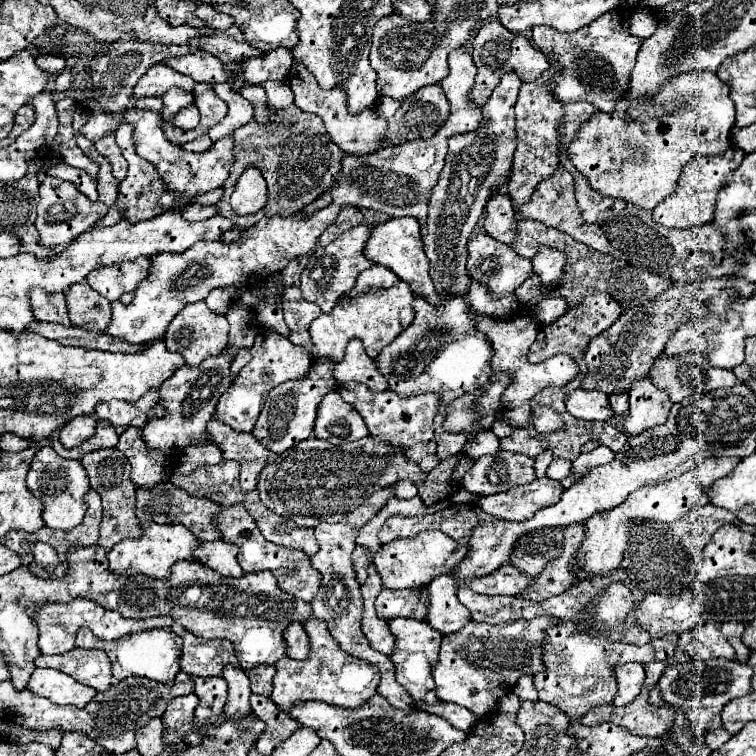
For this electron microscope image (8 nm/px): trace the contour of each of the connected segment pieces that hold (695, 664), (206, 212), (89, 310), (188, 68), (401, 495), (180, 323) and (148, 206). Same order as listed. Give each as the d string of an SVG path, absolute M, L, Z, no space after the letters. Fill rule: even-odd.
M694 659L688 663L668 665L658 681L658 689L668 705L678 707L686 713L691 729L695 733L707 732L722 727L720 711L728 701L750 693L750 677L752 669L746 663L728 661L728 659L708 659L708 661Z
M192 203L192 205L184 207L184 209L180 209L180 215L190 223L198 223L198 221L204 221L204 219L216 215L216 207L202 207L202 205Z
M88 283L70 285L66 305L70 311L72 325L104 333L110 323L110 303L104 301L104 297L100 297L94 289L90 289Z
M198 49L196 53L164 59L162 63L176 69L178 73L192 75L194 81L206 81L206 83L212 83L212 85L218 83L218 81L230 81L222 63L212 53L206 53L202 49Z
M410 481L394 483L394 485L392 485L392 489L396 489L394 493L396 493L396 497L398 497L398 499L412 499L412 497L418 493L418 489L416 489Z
M204 301L186 305L172 319L172 323L168 325L168 331L164 335L164 345L168 347L168 351L180 353L190 367L200 365L204 359L208 359L212 355L220 355L224 351L226 343L228 343L228 321L226 321L226 317L212 313Z
M120 123L118 129L114 131L116 135L116 143L124 155L124 159L130 163L128 167L128 175L124 181L120 181L120 197L118 197L118 203L126 207L126 213L124 213L124 219L130 221L130 223L138 223L138 221L144 221L144 219L152 219L156 215L160 215L160 207L156 205L160 193L164 191L164 181L160 181L156 169L152 163L144 161L138 153L136 153L136 147L134 147L134 137L132 137L132 125L128 123Z

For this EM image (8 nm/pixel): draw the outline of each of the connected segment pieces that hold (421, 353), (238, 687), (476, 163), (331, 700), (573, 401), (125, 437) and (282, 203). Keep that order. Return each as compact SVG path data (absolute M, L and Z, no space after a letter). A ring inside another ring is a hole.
M462 297L450 299L442 307L432 307L424 299L414 299L414 321L412 325L396 337L388 347L380 351L376 357L378 369L388 379L388 387L396 391L400 397L414 395L414 393L426 393L436 391L442 395L442 405L448 405L456 401L456 397L462 397L464 393L482 389L482 395L476 401L476 423L478 429L472 433L448 433L444 431L444 409L440 409L434 417L434 431L436 431L436 443L438 443L438 457L446 459L450 455L456 455L464 449L464 445L476 437L480 431L488 431L490 425L496 419L496 409L500 405L500 397L504 389L510 385L510 373L494 371L490 365L492 359L492 345L484 333L476 329L476 317L480 313L472 311Z
M224 665L222 677L228 681L228 701L226 701L226 717L228 719L240 719L252 713L248 697L250 697L250 679L248 675L234 667L234 665Z
M506 73L482 107L482 113L488 117L488 123L472 133L456 135L448 141L450 151L446 155L446 165L440 173L440 179L430 195L426 235L422 237L424 251L430 261L430 277L434 281L436 291L442 295L464 297L472 281L466 273L466 243L484 211L486 201L490 199L490 189L502 187L504 181L508 181L510 177L516 149L514 103L520 87L522 83L516 73Z
M308 619L304 623L304 629L310 637L310 657L306 661L294 661L290 657L284 657L276 663L272 701L286 713L290 713L298 701L324 701L340 709L356 709L364 705L376 693L376 685L380 681L378 669L372 667L368 661L344 653L330 637L322 619Z
M576 389L568 393L566 409L572 417L584 421L610 421L614 415L608 403L608 395L600 391Z
M128 427L120 435L120 443L116 447L128 457L132 465L130 479L136 487L152 489L170 477L170 459L160 451L148 451L140 437L140 429Z
M296 105L276 111L276 115L278 117L274 119L274 125L270 129L260 127L252 119L248 125L236 129L236 133L234 133L236 161L231 167L228 181L224 183L224 195L216 203L216 207L218 207L218 213L228 217L238 229L248 229L250 225L258 223L262 217L274 217L274 215L290 217L290 215L298 213L300 209L304 209L306 205L316 201L316 197L320 197L326 189L330 189L332 183L336 181L336 175L340 173L340 159L344 157L344 151L336 149L336 145L328 137L324 123L318 115L304 113ZM290 117L294 117L296 123L280 125L280 119L288 121ZM249 164L258 165L258 169L262 171L262 175L268 183L268 201L266 201L264 209L260 209L256 213L236 215L230 209L230 196L235 189L238 177L244 171L245 166L249 166Z

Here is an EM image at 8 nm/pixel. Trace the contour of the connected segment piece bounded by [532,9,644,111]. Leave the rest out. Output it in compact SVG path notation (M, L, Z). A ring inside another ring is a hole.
M614 9L612 13L600 15L596 21L592 21L592 25L586 25L574 33L562 33L552 27L536 27L532 29L532 41L544 53L554 51L560 65L564 65L564 73L556 75L550 85L558 101L588 101L598 111L612 111L628 91L636 53L644 39L628 33L628 11Z

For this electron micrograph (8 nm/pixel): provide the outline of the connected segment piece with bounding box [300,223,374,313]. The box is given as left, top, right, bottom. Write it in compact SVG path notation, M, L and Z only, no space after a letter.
M356 225L344 233L340 233L330 245L326 247L320 247L314 251L314 255L310 257L306 269L302 271L302 297L306 301L312 301L316 303L324 313L330 313L336 305L336 299L342 295L342 293L350 293L350 289L354 287L356 283L356 277L374 265L374 261L370 261L366 255L364 255L364 247L368 243L368 237L372 233L372 225Z

